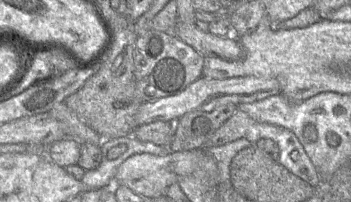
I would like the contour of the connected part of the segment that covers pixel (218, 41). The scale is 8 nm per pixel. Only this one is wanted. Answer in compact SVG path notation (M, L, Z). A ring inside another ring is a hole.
M179 21L173 34L204 57L220 57L235 61L245 56L243 47L233 34L220 37L200 30L195 24Z

